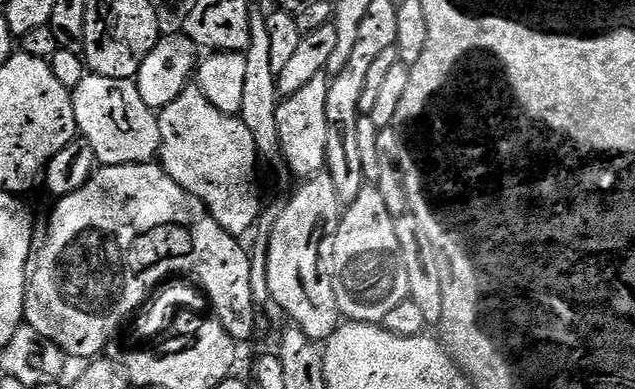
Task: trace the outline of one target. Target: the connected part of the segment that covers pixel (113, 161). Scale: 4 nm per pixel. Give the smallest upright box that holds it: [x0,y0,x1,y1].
[72,73,160,167]

